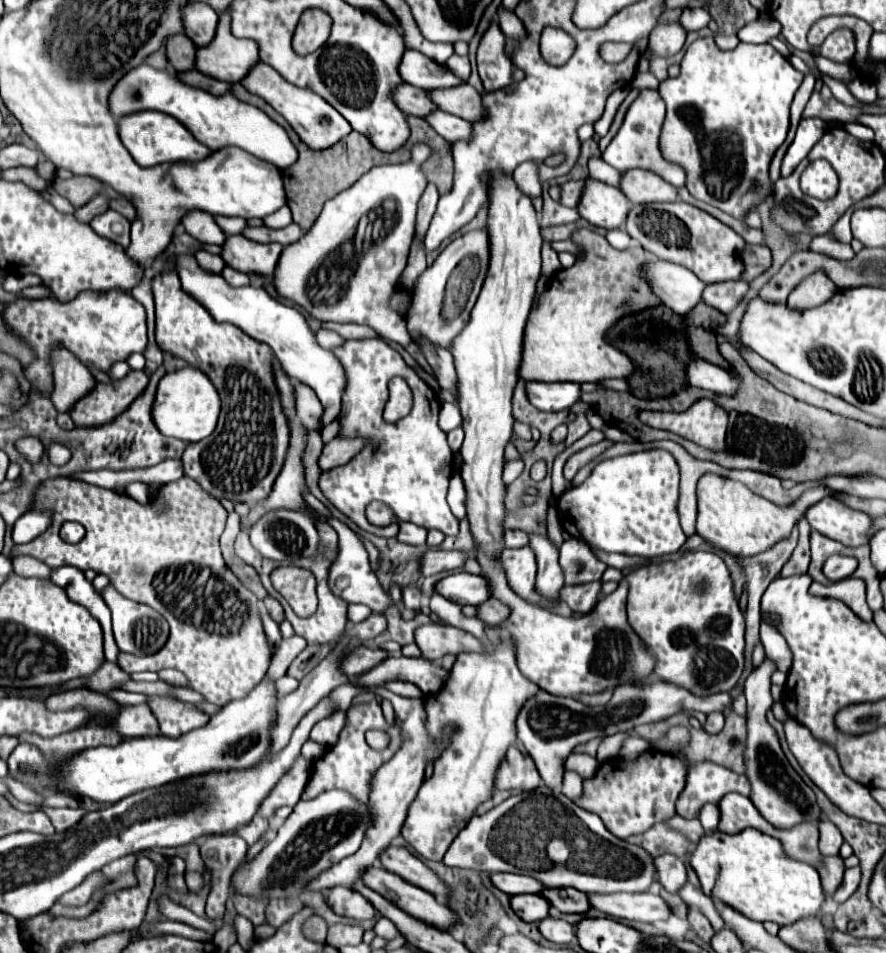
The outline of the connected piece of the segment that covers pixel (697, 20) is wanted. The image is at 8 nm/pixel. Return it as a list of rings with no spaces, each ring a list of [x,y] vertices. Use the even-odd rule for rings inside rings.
[[[687,8],[683,10],[683,16],[681,16],[681,24],[685,30],[701,30],[709,24],[711,16],[707,12],[707,8]]]

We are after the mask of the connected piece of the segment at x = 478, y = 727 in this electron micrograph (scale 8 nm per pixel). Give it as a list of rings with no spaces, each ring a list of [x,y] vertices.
[[[433,594],[431,612],[451,626],[471,632],[491,650],[489,654],[459,654],[449,670],[445,690],[425,696],[425,728],[429,734],[441,738],[445,726],[457,726],[457,734],[453,734],[453,742],[449,742],[449,746],[441,750],[439,758],[435,758],[433,776],[423,780],[415,802],[409,808],[401,836],[417,856],[425,860],[441,860],[451,840],[473,818],[477,806],[493,796],[497,766],[501,764],[501,758],[505,758],[505,750],[517,742],[517,710],[539,692],[539,686],[519,672],[513,644],[509,640],[491,644],[485,638],[487,624],[463,616],[459,604],[449,602],[441,594]]]

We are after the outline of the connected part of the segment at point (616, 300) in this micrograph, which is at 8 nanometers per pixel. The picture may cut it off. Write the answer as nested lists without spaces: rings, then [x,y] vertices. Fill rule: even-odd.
[[[587,228],[575,230],[571,242],[581,246],[583,252],[577,256],[577,262],[571,268],[559,270],[549,278],[545,294],[541,294],[541,298],[537,300],[537,310],[531,310],[529,314],[521,352],[521,378],[539,382],[577,382],[577,384],[597,382],[603,378],[627,378],[635,366],[623,352],[615,350],[605,342],[605,334],[621,316],[659,304],[659,298],[651,294],[647,282],[639,276],[639,268],[643,266],[643,248],[631,246],[627,250],[615,250],[605,240],[605,236]]]

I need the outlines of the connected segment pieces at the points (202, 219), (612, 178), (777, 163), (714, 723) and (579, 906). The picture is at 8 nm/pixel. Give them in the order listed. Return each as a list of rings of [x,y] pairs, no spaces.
[[[189,212],[183,222],[185,230],[197,238],[199,242],[205,242],[205,244],[223,244],[225,242],[225,234],[223,230],[215,224],[213,216],[207,214],[207,212]]]
[[[601,156],[589,158],[589,176],[595,180],[601,180],[605,184],[611,184],[611,186],[619,186],[619,180],[621,180],[621,172],[615,170],[613,166],[609,166],[607,162],[603,162]]]
[[[781,146],[777,152],[775,152],[775,156],[773,156],[773,160],[771,160],[771,166],[769,166],[769,172],[771,172],[771,182],[775,182],[777,178],[779,178],[779,168],[781,168],[781,158],[783,158],[783,154],[785,154],[785,146]]]
[[[711,712],[711,714],[707,714],[707,722],[705,722],[705,730],[709,732],[709,734],[717,734],[717,732],[721,732],[721,728],[723,728],[723,714],[721,712]]]
[[[545,888],[543,898],[557,910],[561,912],[575,912],[583,914],[589,910],[589,900],[587,894],[573,890],[573,888]]]

